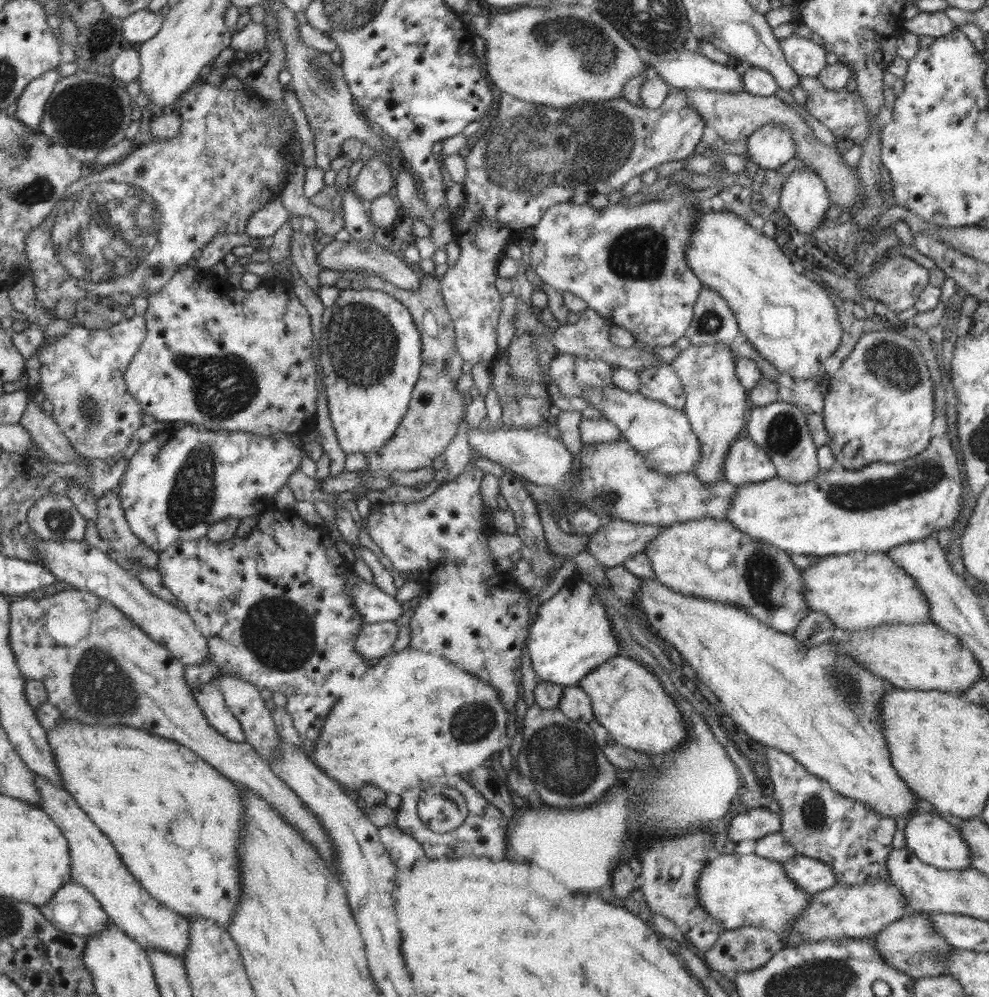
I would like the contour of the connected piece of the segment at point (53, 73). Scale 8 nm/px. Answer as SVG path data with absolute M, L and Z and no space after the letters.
M54 68L32 80L18 97L14 116L29 128L37 130L45 113L46 101L61 78L58 68Z

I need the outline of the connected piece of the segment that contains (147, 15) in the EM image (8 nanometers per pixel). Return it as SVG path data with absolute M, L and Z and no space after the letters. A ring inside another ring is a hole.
M143 9L124 19L122 35L130 43L146 43L159 32L162 22L163 16L159 12Z

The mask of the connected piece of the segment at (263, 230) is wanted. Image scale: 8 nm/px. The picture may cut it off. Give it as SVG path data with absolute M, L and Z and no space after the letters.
M276 197L247 218L245 233L258 239L273 236L284 223L288 222L289 216L289 210L286 210L281 200Z

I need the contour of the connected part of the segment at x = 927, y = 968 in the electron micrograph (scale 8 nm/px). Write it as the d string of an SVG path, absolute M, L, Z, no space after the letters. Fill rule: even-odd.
M913 911L902 918L886 925L879 933L872 936L875 939L877 951L884 962L894 969L904 972L914 980L925 977L946 975L947 960L954 946L948 944L943 936L937 933L932 921L923 911ZM914 960L914 964L910 962Z

